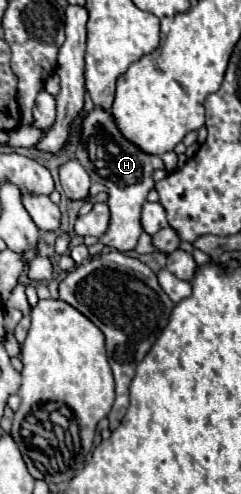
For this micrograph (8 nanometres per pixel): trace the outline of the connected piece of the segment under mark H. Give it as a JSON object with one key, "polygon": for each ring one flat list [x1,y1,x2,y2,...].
{"polygon":[[92,109,84,121,80,131,80,141,76,147,76,159,88,171,92,181,98,181,108,187,108,207,110,207,110,225,108,231,100,237,100,243,114,247,118,251,130,251,136,247,136,241,142,233,140,227,140,211,146,203,148,191,154,187,152,173,154,169,162,169,164,163,160,157,142,151,138,145,128,141,110,111,106,109]]}

